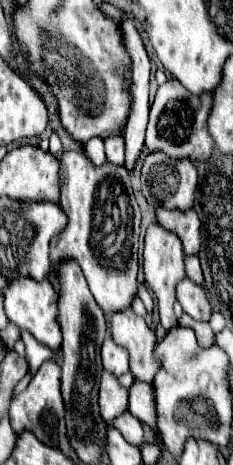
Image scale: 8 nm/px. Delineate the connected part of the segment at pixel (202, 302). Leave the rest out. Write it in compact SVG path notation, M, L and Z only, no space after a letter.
M183 279L177 285L177 301L181 303L183 311L197 321L209 321L211 317L211 303L205 295L205 289L191 279Z

